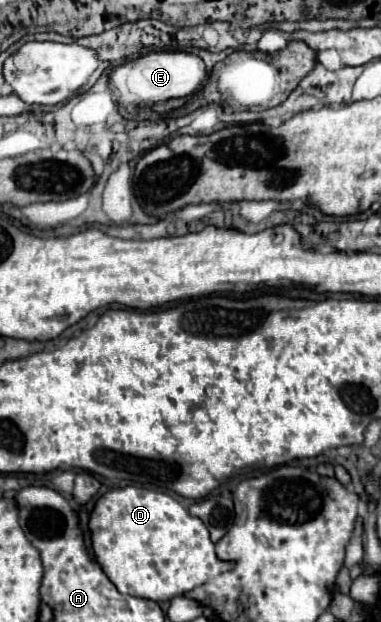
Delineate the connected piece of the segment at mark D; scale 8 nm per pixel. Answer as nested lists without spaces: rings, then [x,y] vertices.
[[[125,486],[117,490],[109,490],[103,494],[89,516],[91,530],[91,548],[97,564],[107,574],[107,578],[117,586],[119,592],[131,594],[137,598],[149,600],[171,600],[181,596],[195,586],[201,586],[211,574],[221,574],[231,570],[231,562],[223,562],[215,556],[215,544],[209,540],[209,530],[199,518],[193,518],[177,500],[169,494]]]

